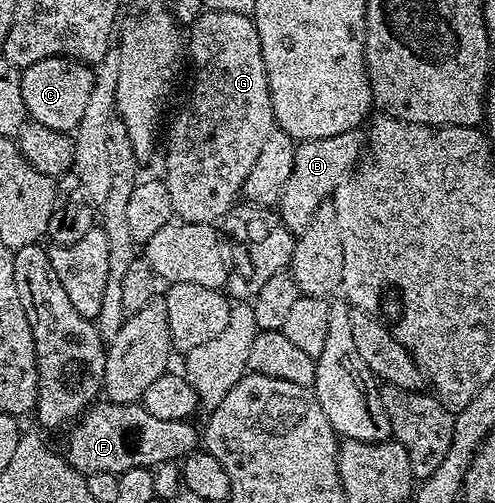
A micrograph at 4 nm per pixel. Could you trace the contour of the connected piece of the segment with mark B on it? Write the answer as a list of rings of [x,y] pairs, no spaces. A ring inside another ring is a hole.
[[[360,128],[342,129],[330,137],[311,137],[302,140],[295,151],[295,167],[291,167],[291,179],[287,179],[287,187],[283,187],[283,195],[279,202],[280,222],[294,235],[303,233],[311,227],[315,211],[332,198],[333,192],[342,181],[356,169],[357,162],[362,160],[366,145],[366,134]]]

